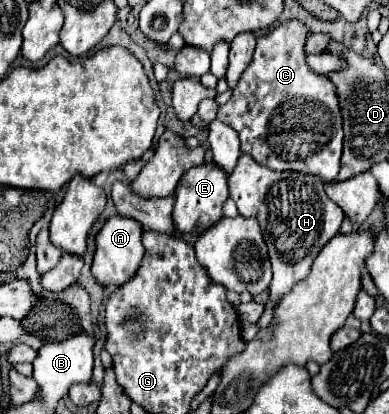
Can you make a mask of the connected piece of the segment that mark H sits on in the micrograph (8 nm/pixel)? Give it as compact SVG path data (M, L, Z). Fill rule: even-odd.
M250 155L240 157L234 173L228 175L228 187L240 215L254 217L260 223L264 241L268 245L274 279L270 283L270 301L266 303L266 311L258 321L260 327L266 327L272 319L274 303L282 295L286 295L298 281L306 279L314 257L332 237L338 235L344 213L324 195L322 179L296 171L272 171L264 165L258 165ZM282 181L284 191L280 191Z

